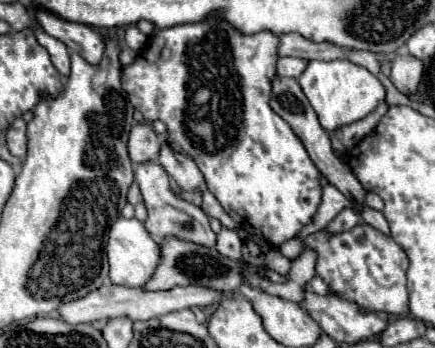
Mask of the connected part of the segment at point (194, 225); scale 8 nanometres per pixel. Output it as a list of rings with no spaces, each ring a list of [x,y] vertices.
[[[141,163],[135,167],[135,181],[141,187],[145,207],[149,211],[149,217],[145,221],[145,229],[155,237],[155,239],[165,239],[165,237],[177,237],[189,243],[197,243],[203,247],[213,247],[215,245],[215,233],[209,227],[209,217],[203,213],[201,207],[193,205],[191,201],[179,197],[169,181],[167,171],[157,163]]]

